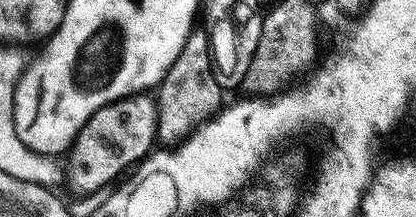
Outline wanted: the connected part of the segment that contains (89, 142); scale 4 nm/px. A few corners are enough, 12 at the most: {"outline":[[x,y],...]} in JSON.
{"outline":[[150,93],[101,107],[74,138],[66,179],[94,195],[147,158]]}

